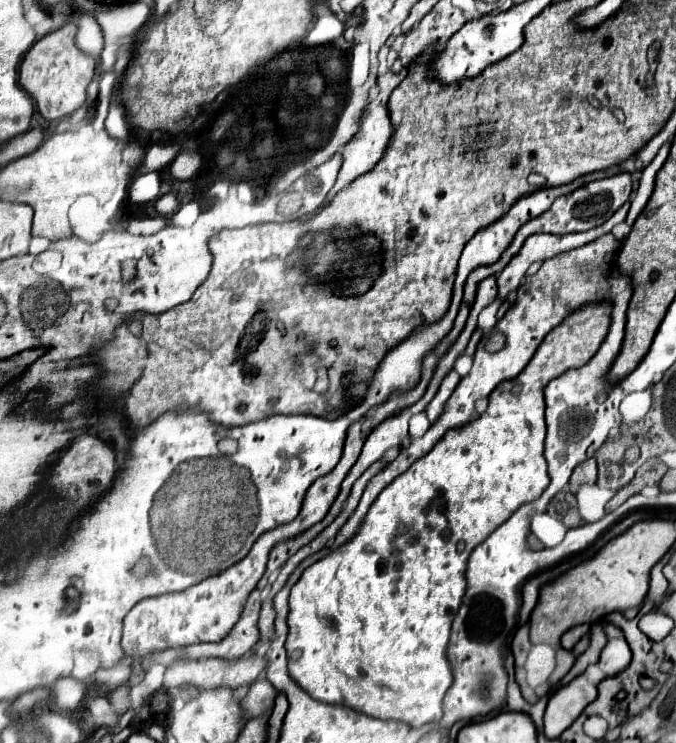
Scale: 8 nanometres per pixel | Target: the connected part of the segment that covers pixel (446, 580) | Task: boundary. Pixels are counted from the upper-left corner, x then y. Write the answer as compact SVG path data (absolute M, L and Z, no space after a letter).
M594 301L590 305L582 305L570 317L566 317L560 325L556 325L544 337L544 341L536 349L534 357L526 365L526 369L518 377L514 377L510 381L502 381L502 385L498 385L490 393L490 403L488 403L488 409L486 409L484 415L480 415L476 421L466 423L462 429L450 429L430 449L430 453L426 453L422 459L418 459L406 473L396 477L378 495L378 499L370 507L370 511L368 511L362 527L358 529L358 533L346 545L338 547L330 555L326 555L324 559L314 563L310 569L306 569L306 573L300 577L298 585L292 587L292 593L290 593L290 619L288 619L290 633L288 633L288 641L286 641L288 671L290 671L292 679L304 691L308 691L314 699L324 701L324 703L346 705L346 707L362 711L362 713L366 713L370 717L402 721L402 723L408 723L412 727L422 727L426 723L438 723L440 721L440 717L442 717L442 699L444 699L446 691L452 685L452 671L450 671L450 663L448 663L448 657L446 657L446 647L448 647L448 639L450 639L452 619L458 613L462 595L466 591L466 579L464 579L466 561L468 561L468 557L470 557L470 553L472 553L472 549L476 545L480 545L494 529L498 529L522 503L538 499L542 495L542 491L546 489L546 485L550 483L548 471L546 471L546 459L544 459L544 437L546 437L544 387L552 379L566 373L568 369L576 369L576 367L586 365L596 355L596 351L600 349L600 345L606 339L606 333L610 329L610 313L612 313L612 307L610 307L608 301Z

